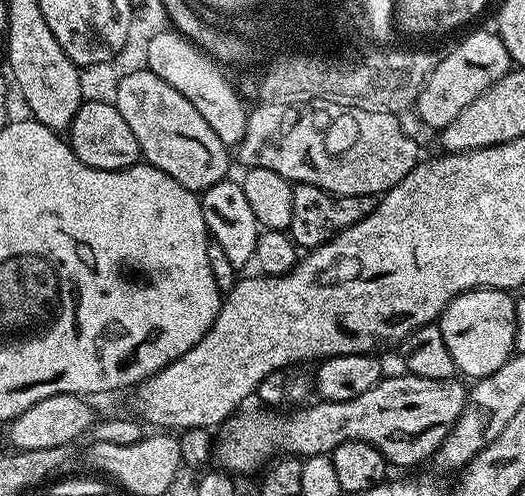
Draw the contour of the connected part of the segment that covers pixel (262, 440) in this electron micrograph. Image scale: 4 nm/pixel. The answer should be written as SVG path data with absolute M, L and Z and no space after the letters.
M386 375L371 390L359 394L359 398L351 398L351 402L321 400L290 416L281 412L285 410L238 411L216 433L215 460L230 474L253 472L256 468L264 469L282 454L293 458L327 456L343 446L343 442L358 440L375 446L392 467L394 464L397 468L413 468L424 460L426 463L439 450L459 414L463 414L467 388L457 378L436 380L400 375Z

